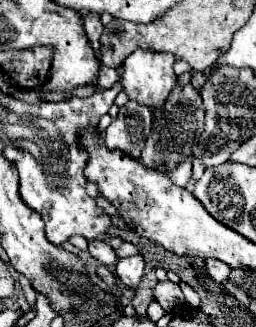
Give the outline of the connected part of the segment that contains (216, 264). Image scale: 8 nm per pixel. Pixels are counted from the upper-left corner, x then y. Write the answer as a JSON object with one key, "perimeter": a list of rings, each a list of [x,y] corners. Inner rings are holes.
{"perimeter":[[[206,260],[206,272],[214,282],[224,282],[230,276],[230,266],[220,260]]]}

